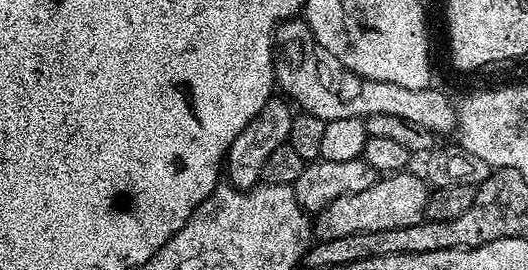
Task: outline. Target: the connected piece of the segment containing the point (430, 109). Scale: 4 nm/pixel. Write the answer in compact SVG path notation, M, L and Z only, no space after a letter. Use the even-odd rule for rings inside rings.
M296 17L286 19L279 24L275 30L275 82L278 90L282 92L288 100L293 101L294 106L300 112L321 117L325 122L337 121L341 117L357 117L366 120L369 115L377 113L389 113L389 117L405 117L405 121L417 121L417 125L425 125L425 129L436 133L442 133L447 126L452 126L457 115L457 107L454 102L447 100L447 95L443 91L435 91L434 86L422 87L421 89L405 89L405 85L393 85L393 81L377 81L376 79L362 79L360 75L343 73L336 85L335 91L330 91L323 84L323 79L319 76L319 55L315 34L311 32L311 26L302 18Z

